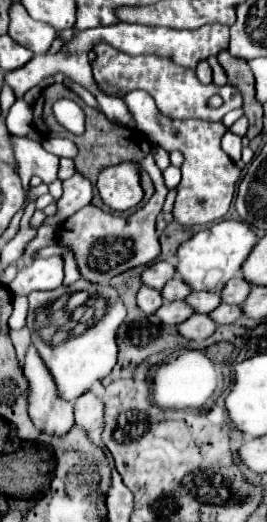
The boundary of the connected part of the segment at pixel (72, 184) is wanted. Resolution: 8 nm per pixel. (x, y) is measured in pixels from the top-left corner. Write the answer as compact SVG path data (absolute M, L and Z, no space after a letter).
M73 174L71 178L63 180L63 196L57 200L55 216L47 216L43 224L61 226L71 214L75 214L77 210L87 206L91 202L91 196L93 196L91 182L81 174Z

